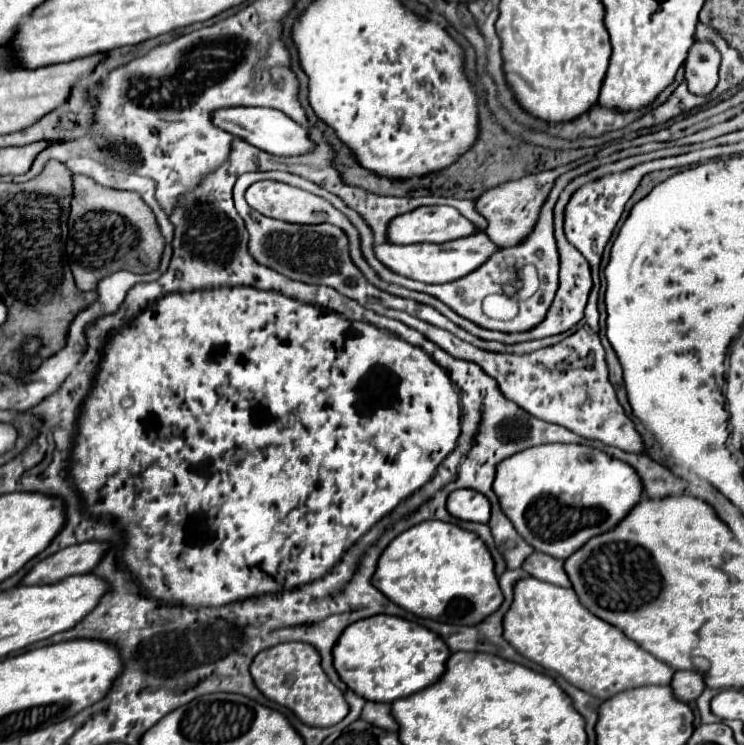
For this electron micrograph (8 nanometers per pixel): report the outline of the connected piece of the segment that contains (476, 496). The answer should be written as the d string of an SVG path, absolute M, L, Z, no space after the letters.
M454 490L448 496L448 504L446 504L448 512L460 520L468 520L468 522L482 522L486 524L490 520L490 500L476 492L476 490Z

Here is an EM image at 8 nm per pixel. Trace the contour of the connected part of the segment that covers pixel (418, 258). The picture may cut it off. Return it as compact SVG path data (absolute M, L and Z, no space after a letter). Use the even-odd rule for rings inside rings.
M484 232L460 238L460 240L452 240L452 242L444 242L444 244L410 244L410 246L402 246L402 244L378 244L376 246L376 254L378 258L394 272L412 278L412 280L420 280L426 284L444 284L444 282L454 282L458 278L464 278L466 274L478 270L494 252L498 252L500 246L490 242L490 238Z

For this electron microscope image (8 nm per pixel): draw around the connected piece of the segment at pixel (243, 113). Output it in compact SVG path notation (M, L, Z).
M222 108L214 112L214 124L276 156L302 156L314 152L316 148L316 142L304 126L274 108Z

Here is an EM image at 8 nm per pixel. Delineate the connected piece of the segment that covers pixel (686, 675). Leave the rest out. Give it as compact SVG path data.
M686 670L686 672L676 672L670 686L672 686L672 690L674 690L678 700L692 702L692 700L696 700L704 692L706 682L704 682L702 674Z

